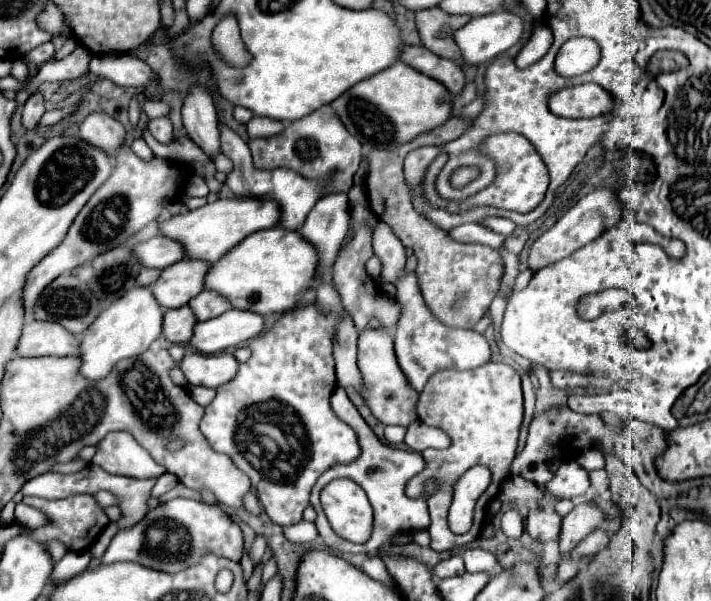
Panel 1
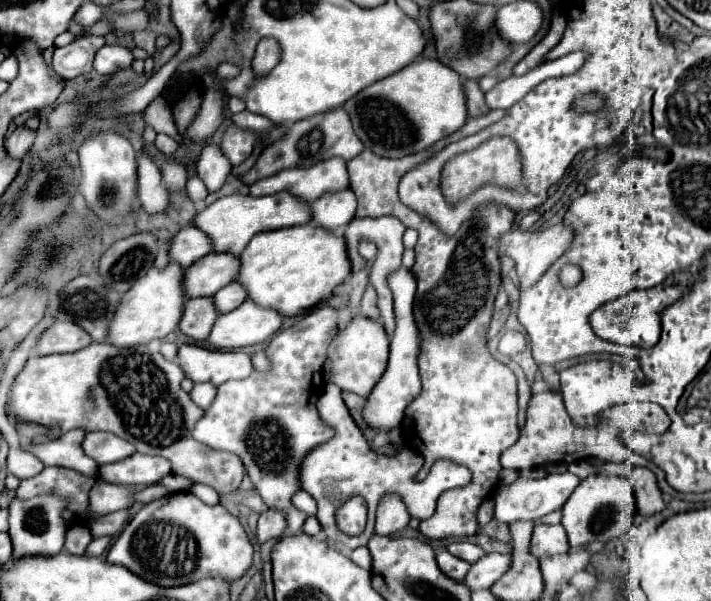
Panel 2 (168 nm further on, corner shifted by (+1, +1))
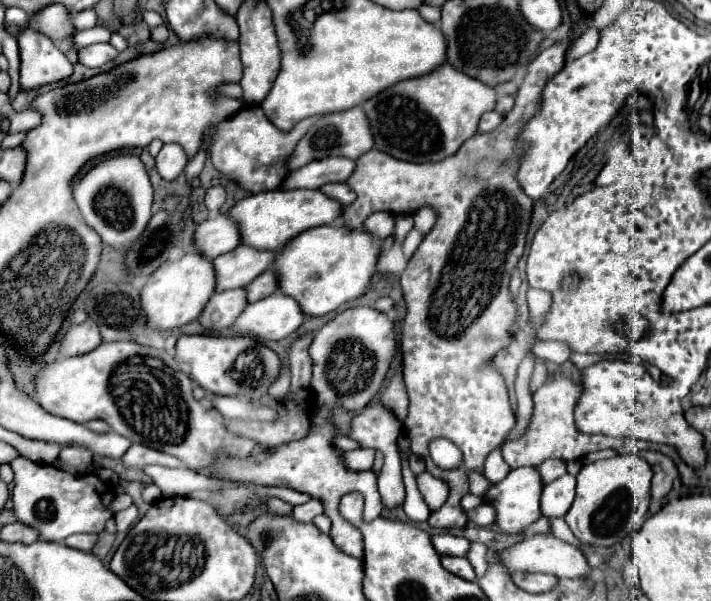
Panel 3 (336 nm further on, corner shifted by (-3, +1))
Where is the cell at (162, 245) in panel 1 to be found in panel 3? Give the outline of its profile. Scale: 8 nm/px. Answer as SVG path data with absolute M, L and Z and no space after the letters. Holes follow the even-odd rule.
M216 214L196 228L196 246L206 258L216 258L240 244L240 228L228 214Z

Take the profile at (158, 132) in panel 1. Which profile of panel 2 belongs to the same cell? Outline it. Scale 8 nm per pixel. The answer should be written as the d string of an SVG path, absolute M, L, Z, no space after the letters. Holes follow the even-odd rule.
M156 134L156 142L154 142L154 144L156 144L158 150L164 152L166 156L172 156L172 154L176 152L176 148L178 148L178 142L176 142L174 138L166 136L166 134Z

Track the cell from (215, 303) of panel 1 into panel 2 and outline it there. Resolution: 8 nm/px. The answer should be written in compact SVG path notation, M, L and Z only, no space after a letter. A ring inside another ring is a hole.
M236 282L220 288L216 294L214 294L214 308L218 314L224 314L224 312L230 312L234 310L236 306L240 306L244 300L246 300L246 294L244 294L244 288L238 286Z

